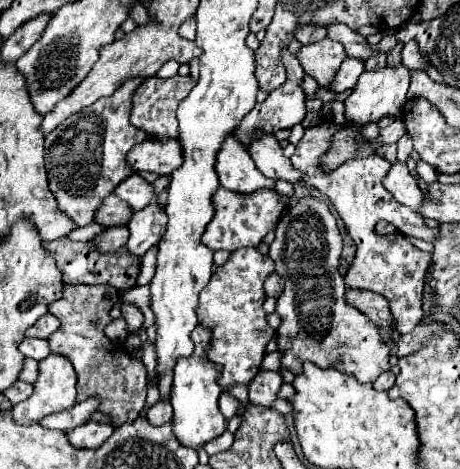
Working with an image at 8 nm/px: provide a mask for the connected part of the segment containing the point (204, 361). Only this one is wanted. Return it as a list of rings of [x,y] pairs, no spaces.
[[[197,326],[193,330],[191,338],[195,342],[193,356],[177,360],[169,400],[173,406],[173,432],[175,432],[177,440],[183,446],[191,446],[193,450],[199,450],[201,446],[205,446],[205,442],[221,436],[227,430],[227,420],[219,412],[219,404],[217,404],[217,400],[223,392],[223,388],[219,386],[221,370],[215,368],[215,364],[205,356],[205,348],[209,346],[209,332],[205,332],[205,328],[201,328],[201,326]]]

